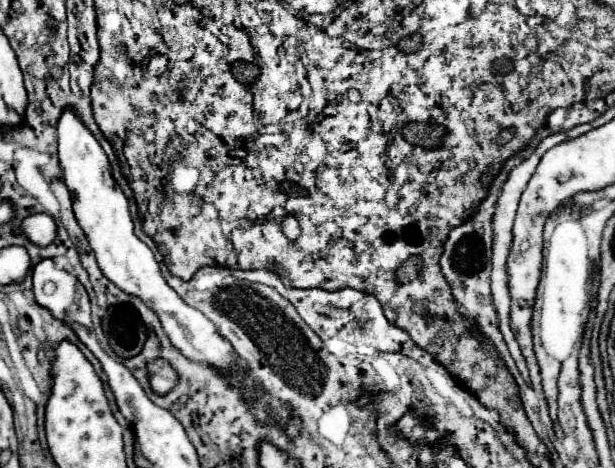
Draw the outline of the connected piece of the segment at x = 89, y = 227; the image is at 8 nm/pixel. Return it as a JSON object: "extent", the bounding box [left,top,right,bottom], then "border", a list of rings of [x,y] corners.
{"extent":[59,109,235,373],"border":[[[65,109],[59,125],[59,163],[63,169],[65,183],[71,191],[73,211],[87,235],[89,247],[97,257],[97,265],[103,275],[115,283],[127,295],[137,295],[161,321],[165,335],[171,345],[181,351],[187,359],[219,369],[221,373],[231,371],[235,365],[233,345],[217,331],[217,327],[195,307],[189,307],[163,279],[159,263],[153,257],[153,251],[133,233],[133,221],[129,215],[129,203],[121,187],[117,187],[107,155],[103,153],[97,139],[87,131],[87,127],[75,117],[71,109]]]}

